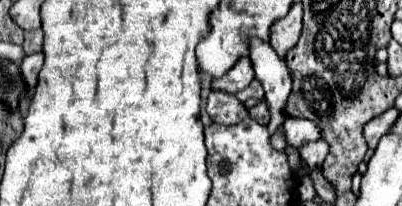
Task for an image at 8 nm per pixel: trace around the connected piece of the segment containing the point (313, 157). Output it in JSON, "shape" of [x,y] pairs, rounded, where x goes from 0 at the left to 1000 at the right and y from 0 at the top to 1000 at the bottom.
{"shape":[[[786,680],[786,689],[771,689],[756,718],[746,718],[746,757],[761,777],[761,796],[776,825],[796,825],[801,816],[801,786],[811,777],[816,738],[821,738],[821,709],[816,709],[811,680]]]}

